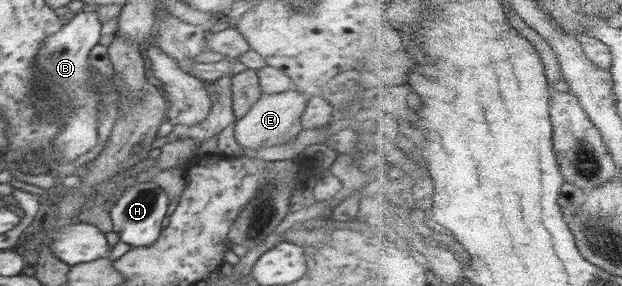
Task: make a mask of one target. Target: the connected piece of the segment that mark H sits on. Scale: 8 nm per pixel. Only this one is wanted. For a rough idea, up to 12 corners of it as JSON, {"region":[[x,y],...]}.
{"region":[[155,182],[126,189],[112,229],[134,247],[160,234],[170,201]]}

